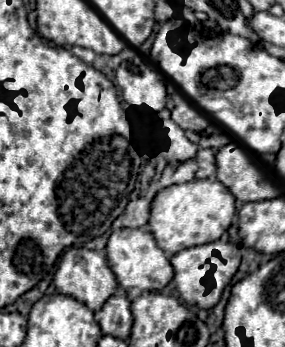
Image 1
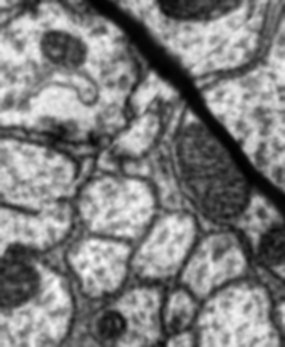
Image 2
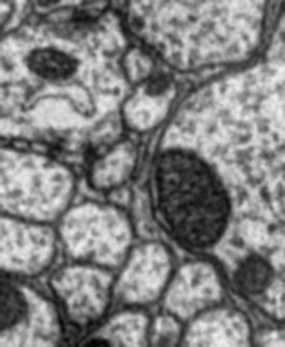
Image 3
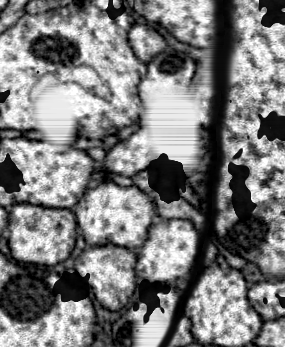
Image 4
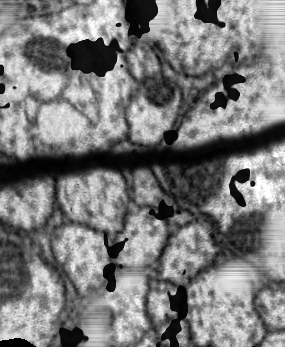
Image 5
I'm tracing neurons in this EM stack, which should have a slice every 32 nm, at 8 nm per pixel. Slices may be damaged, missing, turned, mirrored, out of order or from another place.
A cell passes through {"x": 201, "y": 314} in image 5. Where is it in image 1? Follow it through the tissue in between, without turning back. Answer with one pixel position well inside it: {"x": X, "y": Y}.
{"x": 61, "y": 339}

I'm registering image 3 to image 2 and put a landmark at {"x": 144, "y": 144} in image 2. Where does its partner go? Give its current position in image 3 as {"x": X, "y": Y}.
{"x": 123, "y": 169}

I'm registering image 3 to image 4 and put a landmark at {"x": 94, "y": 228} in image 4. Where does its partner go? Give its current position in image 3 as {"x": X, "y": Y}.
{"x": 76, "y": 247}

